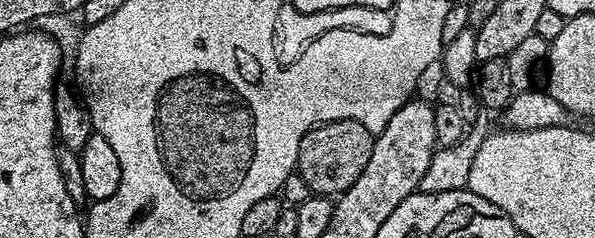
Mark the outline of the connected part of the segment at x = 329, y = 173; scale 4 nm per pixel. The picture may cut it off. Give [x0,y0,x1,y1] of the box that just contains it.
[297,120,375,198]

